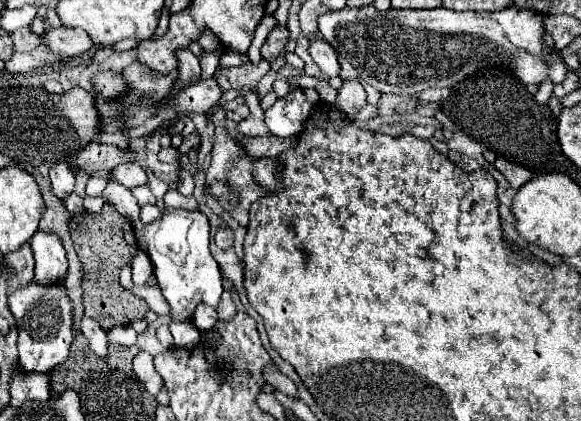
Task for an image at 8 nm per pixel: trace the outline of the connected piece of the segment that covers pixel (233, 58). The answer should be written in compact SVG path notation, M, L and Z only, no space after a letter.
M229 50L229 54L223 54L223 60L221 60L221 66L219 68L227 68L227 66L231 68L231 66L237 66L237 64L245 64L247 60L249 60L247 54L241 54L237 50Z

